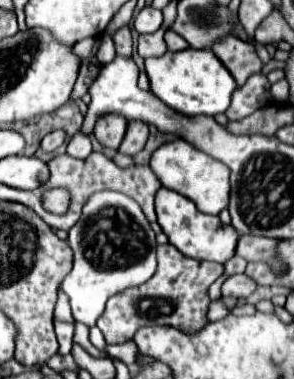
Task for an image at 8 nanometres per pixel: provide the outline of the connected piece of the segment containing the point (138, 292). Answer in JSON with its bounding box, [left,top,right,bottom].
[98,245,224,345]

